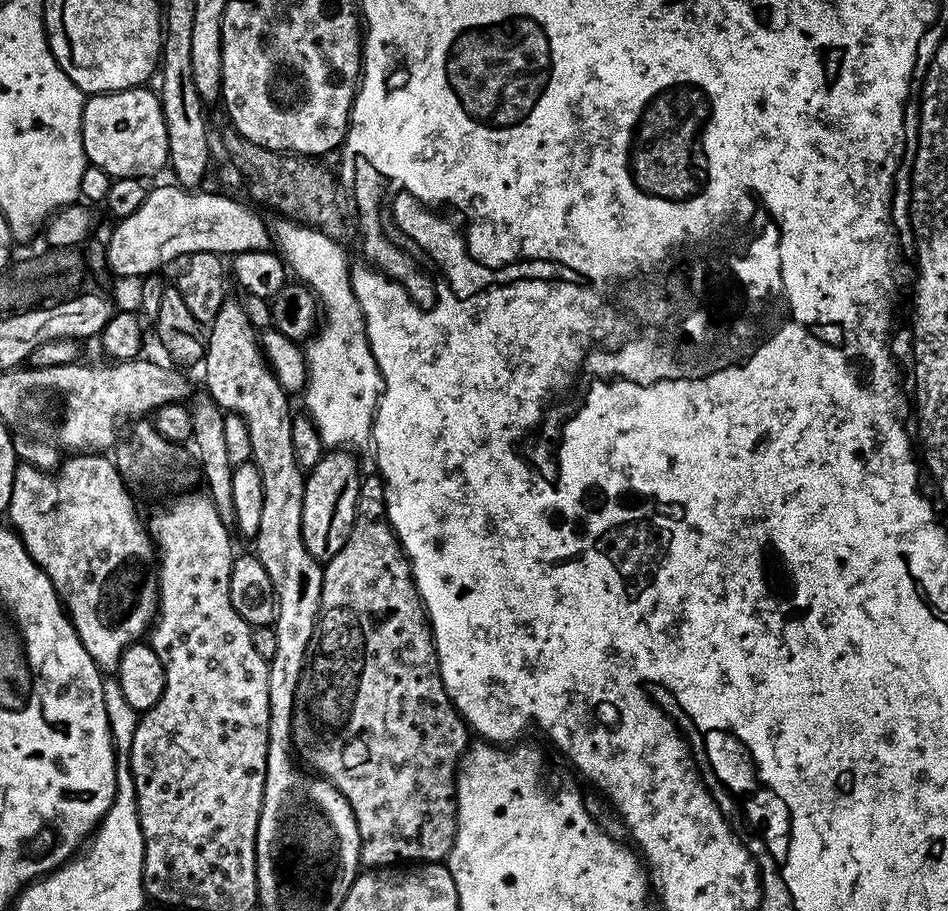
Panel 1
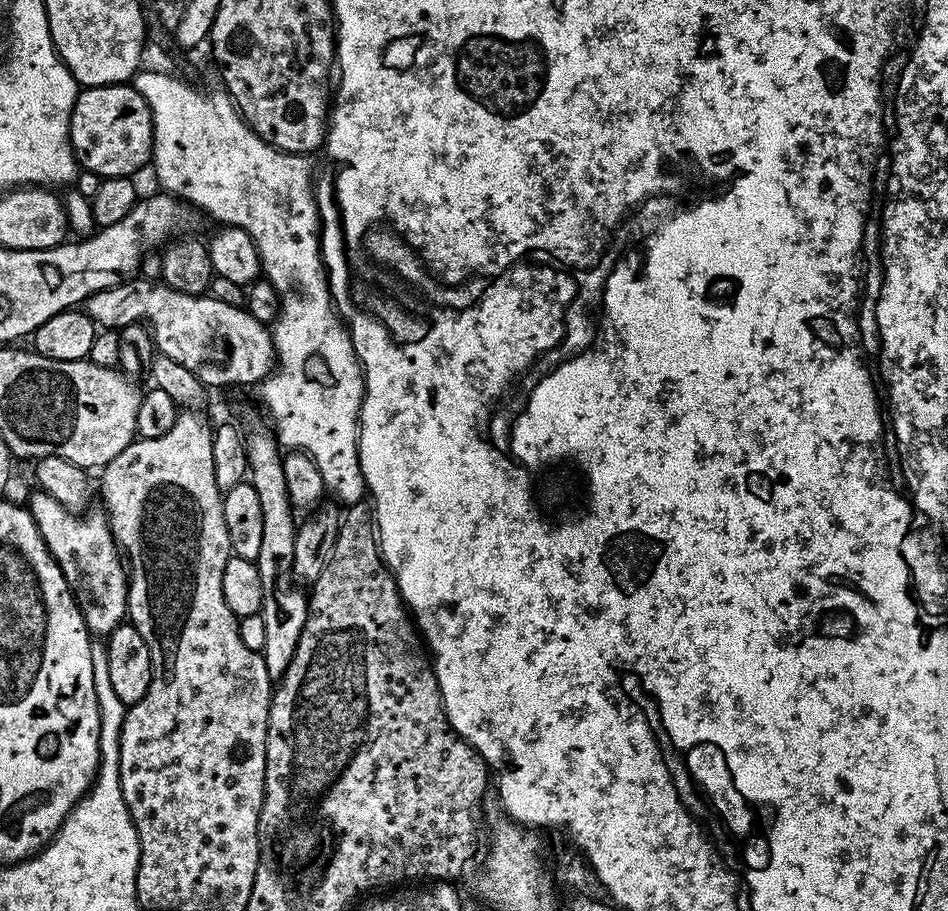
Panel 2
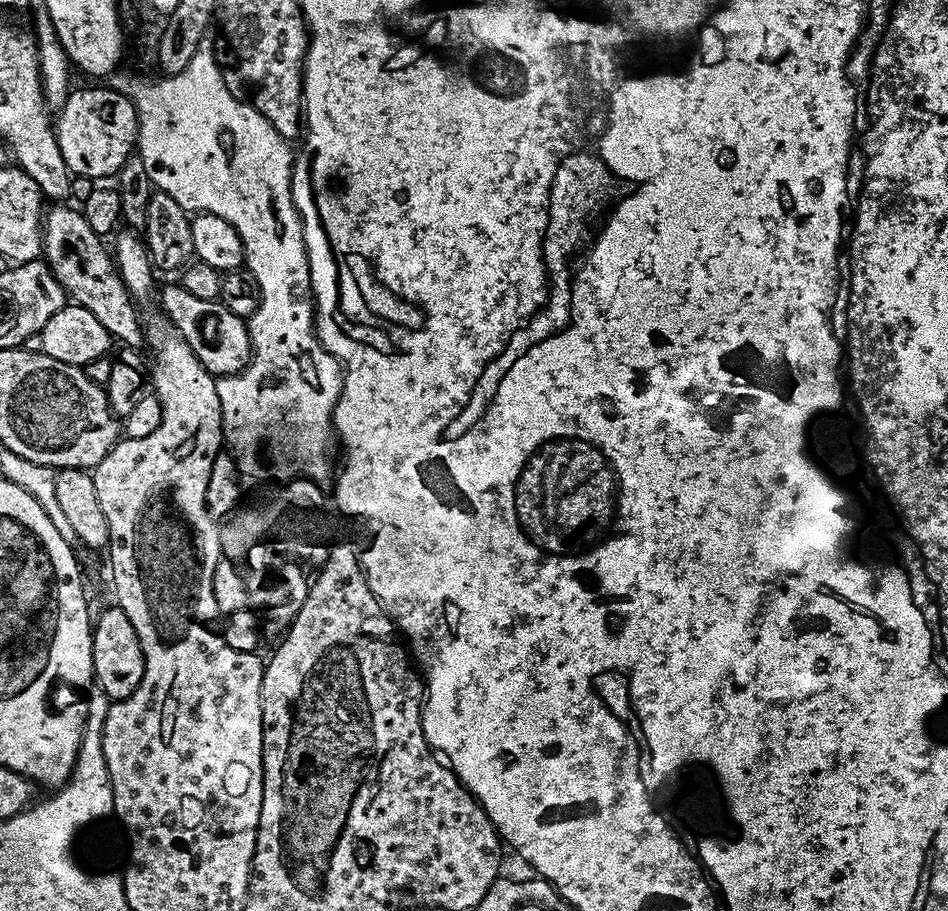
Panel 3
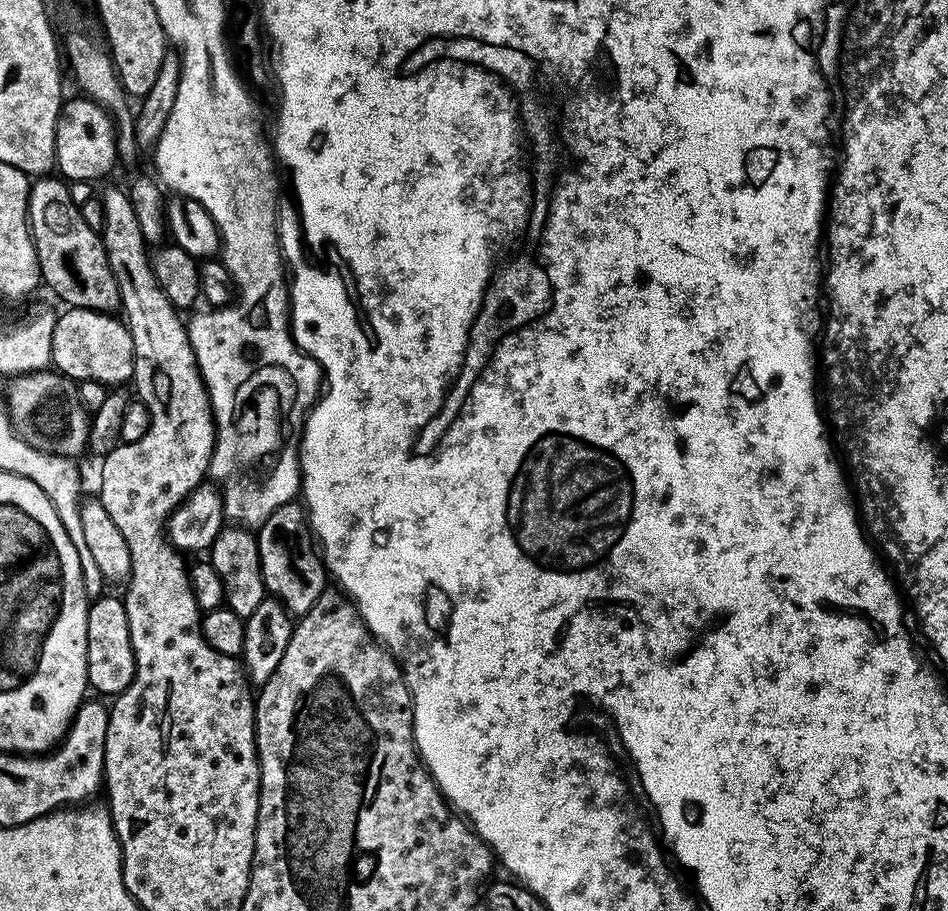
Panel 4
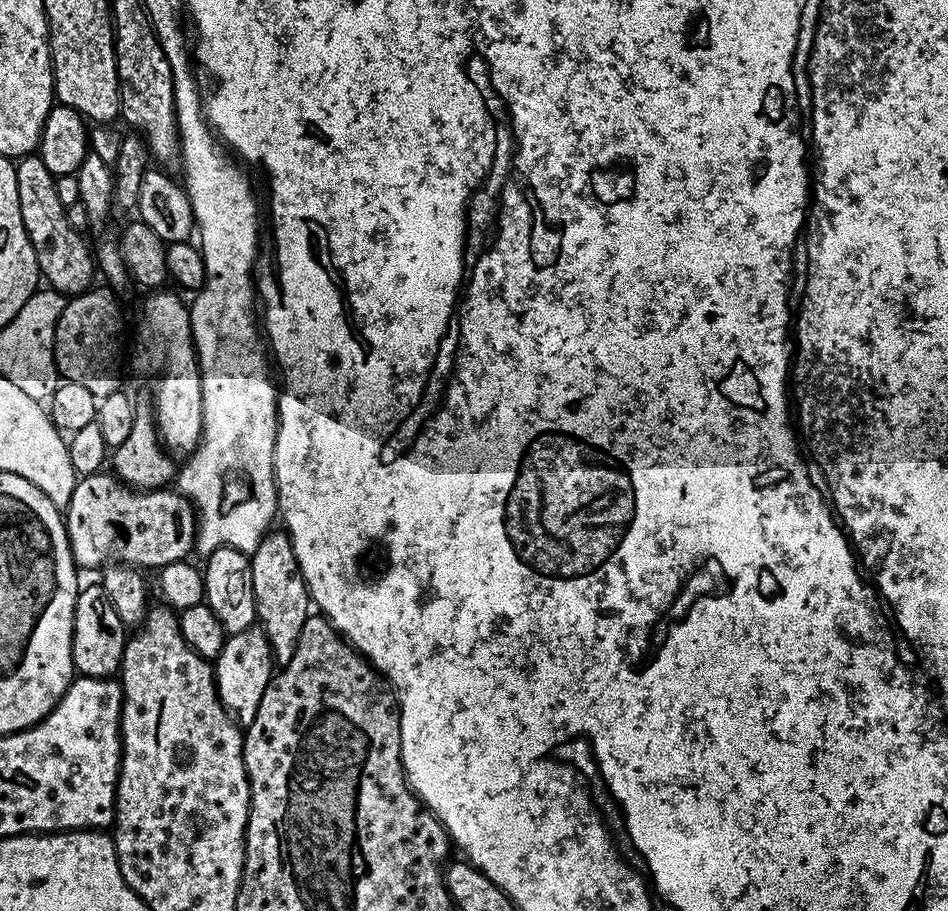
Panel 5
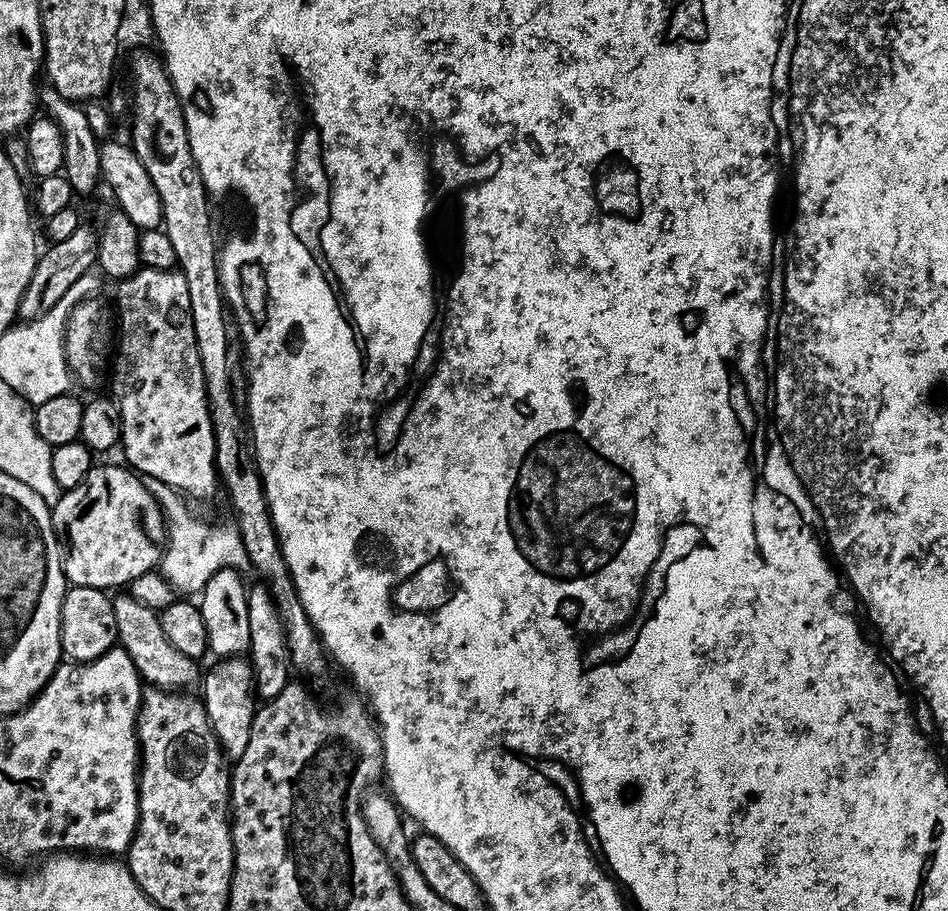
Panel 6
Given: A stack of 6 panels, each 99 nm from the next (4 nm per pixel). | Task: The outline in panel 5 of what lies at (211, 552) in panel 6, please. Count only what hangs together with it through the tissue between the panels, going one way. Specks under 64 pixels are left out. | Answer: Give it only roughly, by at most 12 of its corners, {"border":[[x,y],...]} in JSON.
{"border":[[173,71],[205,266],[190,300],[204,434],[174,477],[195,551],[277,515],[278,384],[252,317],[260,212]]}

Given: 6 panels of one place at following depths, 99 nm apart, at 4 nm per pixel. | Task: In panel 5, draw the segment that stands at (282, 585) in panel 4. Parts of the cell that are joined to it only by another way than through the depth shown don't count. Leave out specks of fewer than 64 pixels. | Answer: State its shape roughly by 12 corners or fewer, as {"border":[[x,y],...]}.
{"border":[[283,530],[250,553],[256,619],[273,661],[294,658],[308,587]]}

